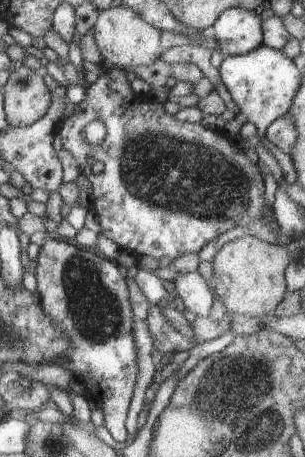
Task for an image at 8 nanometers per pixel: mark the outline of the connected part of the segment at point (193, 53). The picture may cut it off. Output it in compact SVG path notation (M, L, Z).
M188 44L176 47L170 47L163 51L160 59L168 65L178 65L183 63L196 64L214 86L219 84L220 72L218 68L211 65L209 59L211 58L212 50L205 46L197 46L195 44Z

